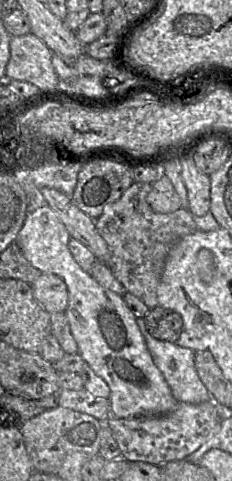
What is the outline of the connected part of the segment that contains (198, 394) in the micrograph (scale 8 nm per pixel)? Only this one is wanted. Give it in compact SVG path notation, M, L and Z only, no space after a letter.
M143 318L136 319L155 366L162 372L173 397L179 403L200 404L211 395L200 380L195 368L195 351L177 343L153 338Z

